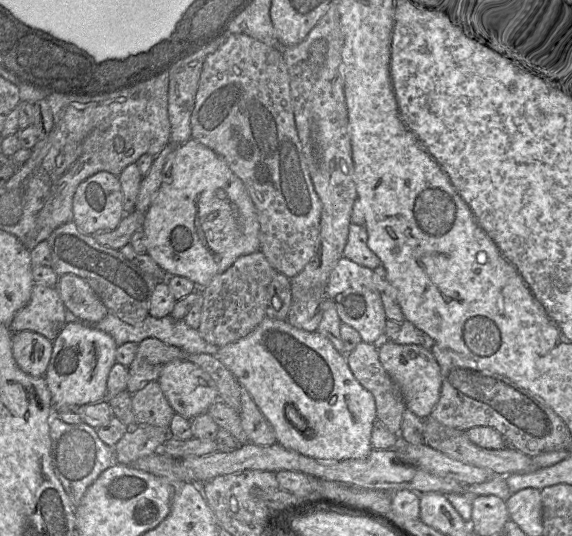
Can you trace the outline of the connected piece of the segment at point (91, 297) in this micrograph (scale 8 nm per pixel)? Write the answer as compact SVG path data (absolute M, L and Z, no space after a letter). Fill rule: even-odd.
M61 275L57 289L65 307L83 322L99 322L109 312L90 284L78 275Z

